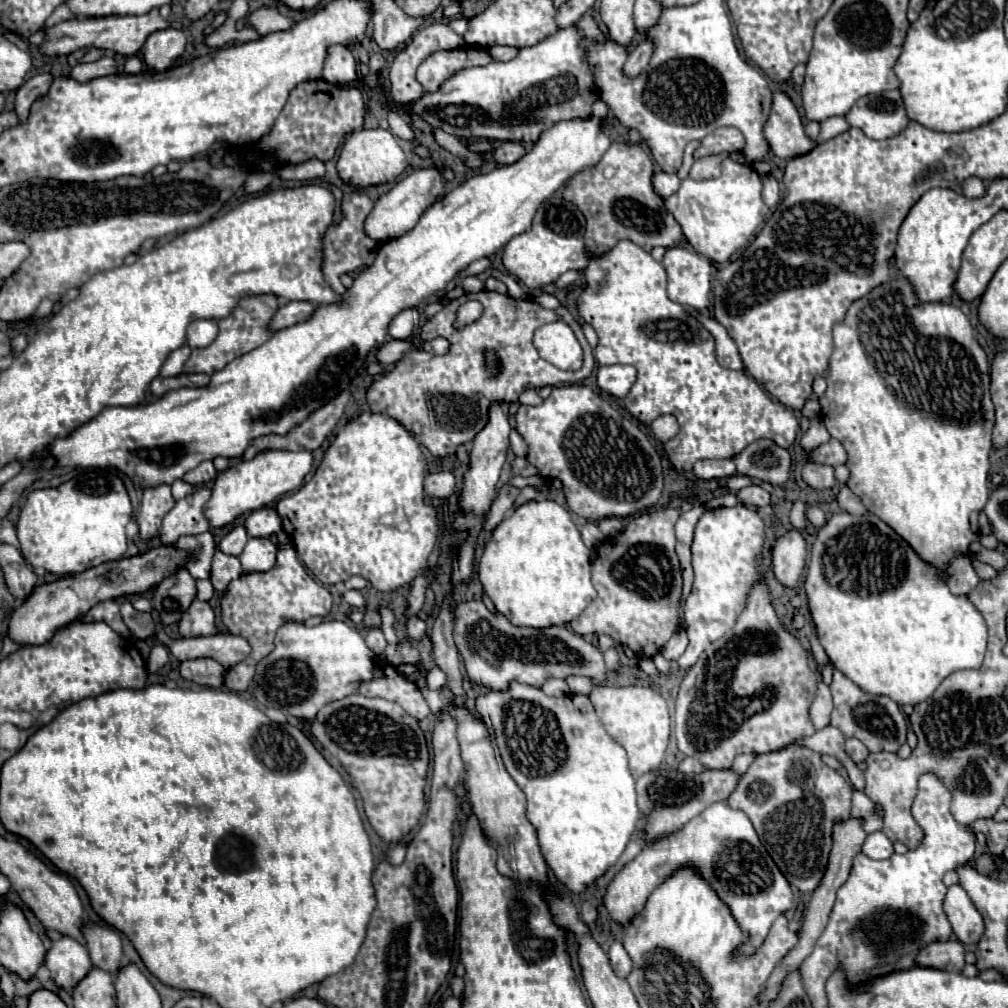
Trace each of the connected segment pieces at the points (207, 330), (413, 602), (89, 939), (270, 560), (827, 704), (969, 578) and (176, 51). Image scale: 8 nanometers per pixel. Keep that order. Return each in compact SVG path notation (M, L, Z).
M194 320L188 326L188 346L190 348L204 348L214 342L218 334L216 320Z
M418 576L414 582L412 582L412 588L410 588L410 594L408 594L408 608L406 608L406 620L416 616L418 610L422 608L424 604L424 590L426 590L426 578L424 576Z
M100 924L84 926L82 934L84 934L84 940L86 940L86 948L90 952L92 964L102 968L102 970L116 974L120 964L122 964L120 936L112 928L100 926Z
M250 538L244 552L240 554L240 564L244 572L266 572L276 562L276 544L268 538Z
M818 672L818 692L816 692L816 698L814 698L812 708L810 708L810 716L812 716L812 722L814 722L816 730L830 724L830 712L832 712L830 688L826 684L822 684L820 672Z
M968 556L964 558L956 558L950 566L948 566L948 588L952 590L952 594L960 594L960 596L968 596L978 584L980 578L972 568L972 560Z
M166 28L148 36L142 54L146 66L154 72L160 72L172 68L174 62L182 56L184 48L186 48L186 36L180 30Z

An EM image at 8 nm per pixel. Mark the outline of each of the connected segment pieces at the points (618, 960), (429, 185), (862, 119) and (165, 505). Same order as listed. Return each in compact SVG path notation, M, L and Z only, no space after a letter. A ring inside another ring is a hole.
M614 942L614 944L610 946L608 958L610 958L612 970L614 970L620 978L626 978L626 976L632 972L632 960L628 958L628 952L624 950L622 942Z
M424 166L420 170L410 172L406 178L396 182L396 186L388 194L378 198L374 210L370 212L370 216L366 220L366 234L374 240L388 240L388 238L396 238L400 234L406 234L408 230L412 230L412 226L416 226L422 212L432 202L436 202L442 194L444 194L444 190L442 190L442 168Z
M888 90L860 98L846 114L846 122L860 128L868 138L884 140L898 134L910 120L900 100L900 92Z
M166 484L144 490L142 508L138 514L138 526L140 526L140 540L142 542L148 542L148 540L158 536L162 518L174 504L176 504L176 500L172 498L170 486L166 486Z

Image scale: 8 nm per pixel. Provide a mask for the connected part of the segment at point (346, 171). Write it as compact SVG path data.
M374 128L374 130L356 130L350 134L350 138L344 142L344 146L340 150L336 168L338 168L338 176L344 182L364 188L364 186L394 182L400 174L406 172L408 162L406 162L406 156L404 156L400 144L396 142L396 138L388 130Z

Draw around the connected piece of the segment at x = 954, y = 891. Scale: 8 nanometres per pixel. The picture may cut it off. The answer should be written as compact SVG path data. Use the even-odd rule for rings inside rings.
M958 884L950 886L946 892L944 914L962 944L976 944L984 934L982 914L976 910L972 898Z

